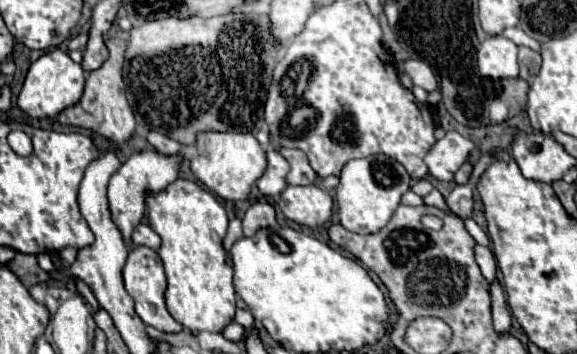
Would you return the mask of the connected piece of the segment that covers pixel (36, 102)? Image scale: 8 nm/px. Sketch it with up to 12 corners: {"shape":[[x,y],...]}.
{"shape":[[59,49],[41,55],[17,105],[53,119],[79,103],[85,73]]}

